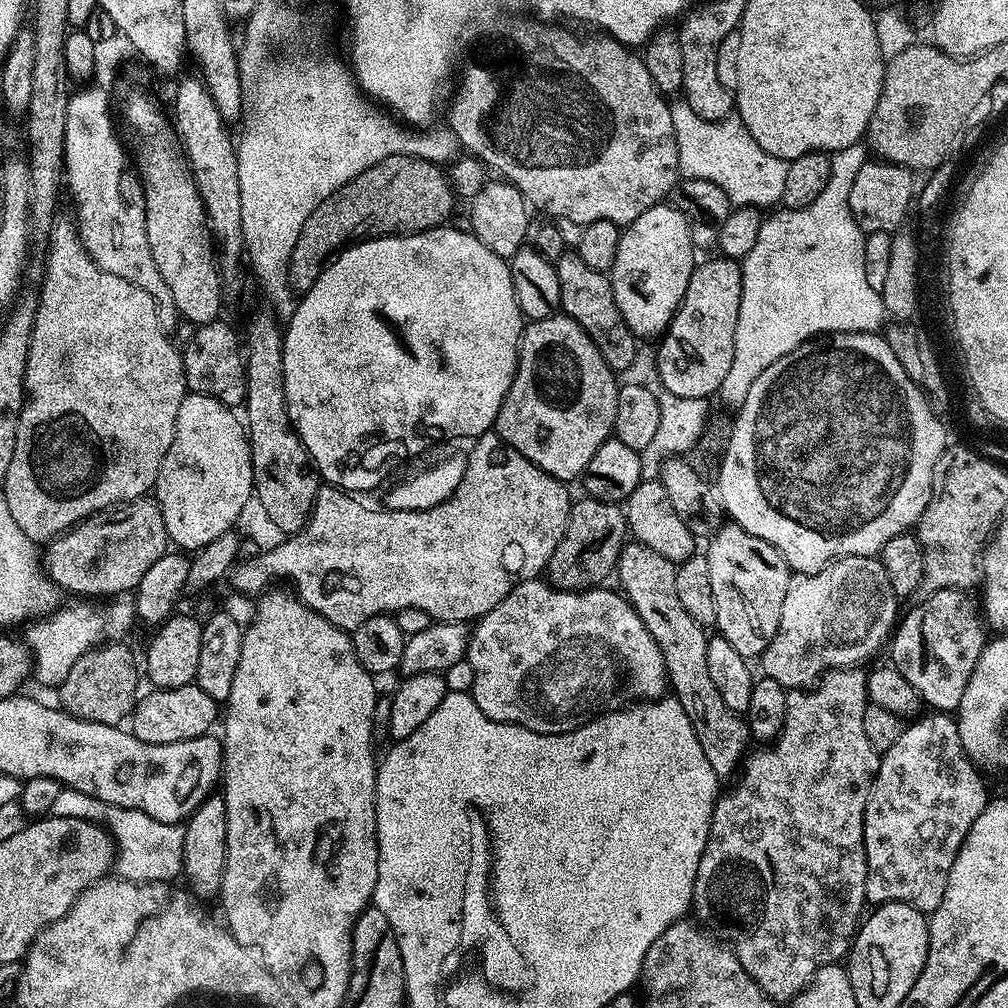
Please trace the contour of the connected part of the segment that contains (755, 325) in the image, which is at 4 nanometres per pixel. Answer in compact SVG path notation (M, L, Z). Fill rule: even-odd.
M858 143L831 153L830 182L826 182L826 190L822 190L810 206L780 210L777 216L769 220L767 217L761 223L754 250L743 257L742 302L738 306L738 330L734 334L734 362L730 362L730 374L726 374L718 393L718 400L731 410L738 410L742 402L746 402L754 378L758 378L766 366L774 366L778 358L790 354L799 344L830 332L879 333L885 327L881 292L866 282L865 236L858 236L860 228L854 228L858 222L850 220L854 218L854 214L850 214L850 189L866 162L864 152L865 145ZM828 222L846 224L834 226L834 230L838 230L836 244L852 246L856 262L846 266L856 266L856 270L844 270L844 274L842 270L834 270L834 264L826 262L826 252L820 252L828 244L810 240L814 232L824 232Z

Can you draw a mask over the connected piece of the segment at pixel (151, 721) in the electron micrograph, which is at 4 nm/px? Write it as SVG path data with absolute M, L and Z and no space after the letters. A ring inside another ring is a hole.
M195 682L177 688L158 688L149 693L149 696L141 695L137 699L130 717L130 731L142 742L186 742L190 738L207 736L213 731L212 723L218 720L218 701L210 698L210 694L206 694L206 690L202 690Z

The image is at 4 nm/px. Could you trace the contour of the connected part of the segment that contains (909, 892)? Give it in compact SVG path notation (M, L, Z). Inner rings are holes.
M933 711L928 715L932 716L924 714L913 719L905 727L904 732L898 738L898 742L894 742L894 746L890 746L890 750L883 752L880 756L880 765L872 778L872 785L868 791L866 810L864 811L864 849L866 850L866 862L868 863L864 894L867 903L872 906L899 902L914 906L918 911L925 914L935 912L936 907L942 902L942 894L946 894L946 882L950 874L950 866L954 866L954 858L958 854L970 826L974 826L974 818L978 818L978 814L982 814L982 810L988 805L990 799L990 793L984 789L984 780L979 776L981 773L978 771L977 765L973 764L968 755L964 753L955 719L951 715L938 711Z

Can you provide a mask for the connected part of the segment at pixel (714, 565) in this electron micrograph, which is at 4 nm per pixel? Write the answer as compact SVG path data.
M728 522L716 529L714 535L707 541L708 549L706 555L708 565L710 566L710 590L714 590L714 606L716 607L716 622L714 625L715 631L719 635L726 638L726 642L730 642L730 646L734 646L734 650L738 650L738 654L742 654L746 658L752 656L760 656L772 644L772 639L777 639L778 633L782 628L784 618L784 599L786 598L786 590L788 589L788 578L790 569L788 564L782 558L782 554L774 546L770 546L770 542L766 542L762 538L754 538L754 534L750 534L746 530L742 530L737 524Z

